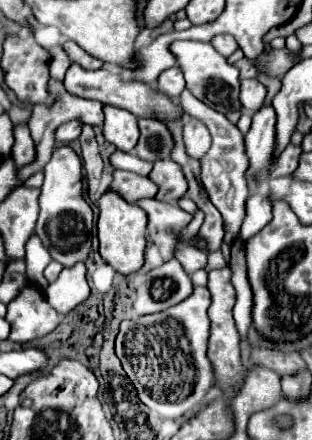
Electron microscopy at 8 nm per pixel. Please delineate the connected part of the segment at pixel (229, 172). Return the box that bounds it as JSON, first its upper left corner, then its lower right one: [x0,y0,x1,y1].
[180,89,250,245]

